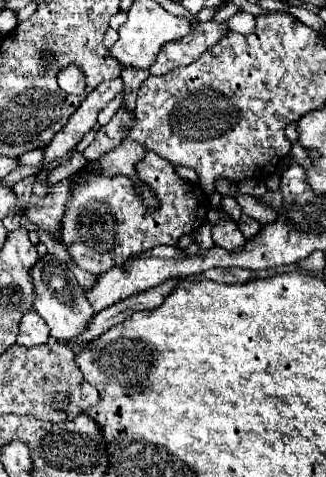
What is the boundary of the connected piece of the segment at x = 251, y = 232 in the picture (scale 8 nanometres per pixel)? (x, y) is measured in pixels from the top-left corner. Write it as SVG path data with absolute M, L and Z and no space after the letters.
M244 213L241 215L239 221L237 222L239 229L247 237L247 239L251 239L251 237L255 237L255 233L259 233L259 229L261 229L261 223L259 221L255 221L255 219L251 219L251 217L247 217Z

